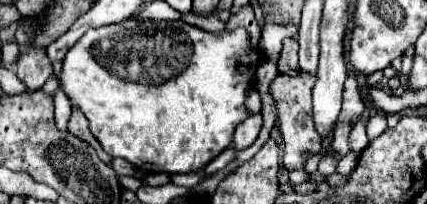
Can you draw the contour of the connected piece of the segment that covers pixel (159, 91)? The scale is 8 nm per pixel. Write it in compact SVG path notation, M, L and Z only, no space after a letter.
M128 18L124 22L118 24L108 24L108 26L100 26L100 28L92 28L88 30L66 54L66 58L62 60L62 72L56 76L60 82L60 88L64 90L64 94L70 100L72 108L82 110L82 114L88 118L90 122L90 132L94 134L94 138L102 144L104 152L108 152L114 158L124 158L126 162L130 162L132 166L143 170L145 173L168 172L168 174L188 174L188 172L200 172L204 170L204 166L218 156L222 150L226 150L230 146L232 140L232 130L238 126L238 122L242 122L244 118L248 118L246 106L244 106L244 98L248 94L248 88L252 86L252 78L256 74L258 62L262 60L262 56L250 48L250 40L244 28L238 28L234 32L224 30L222 34L212 34L206 32L202 28L190 26L182 20L176 22L156 22L156 20L136 20L136 18Z

